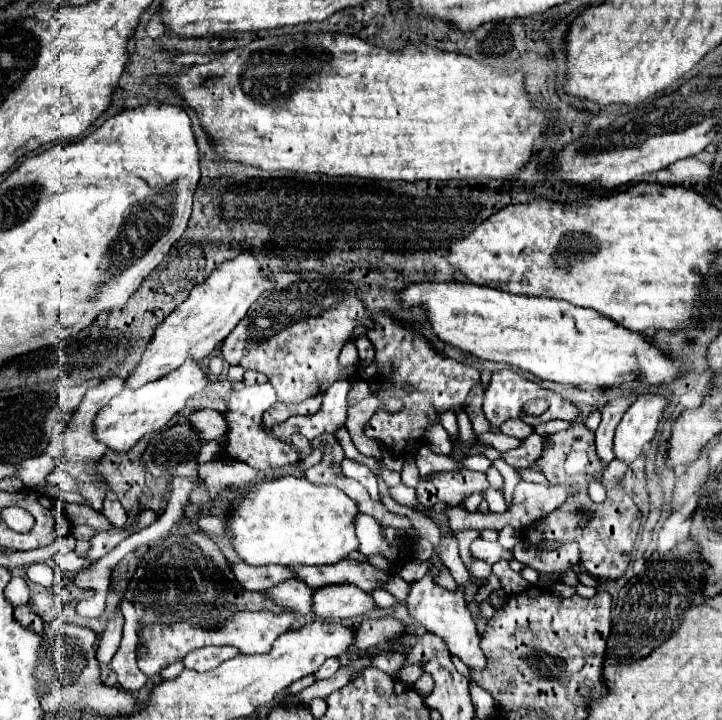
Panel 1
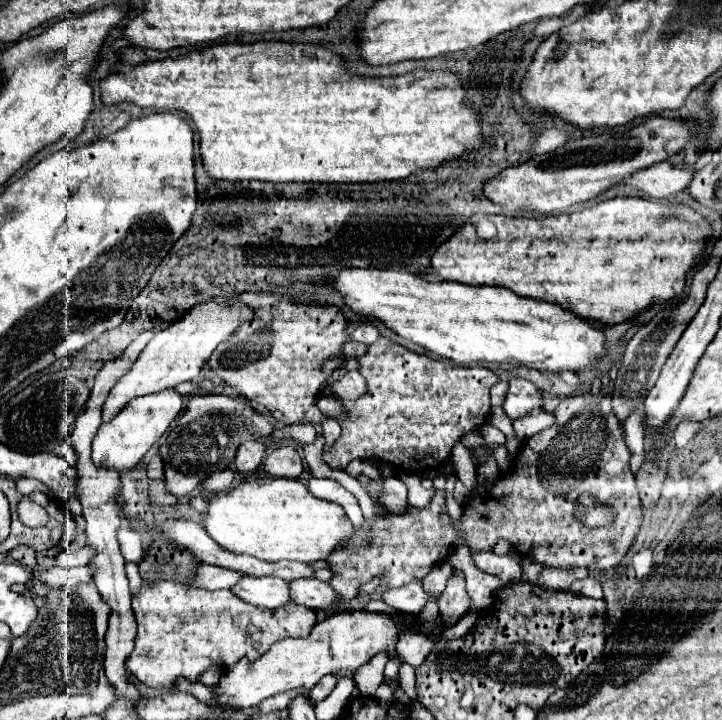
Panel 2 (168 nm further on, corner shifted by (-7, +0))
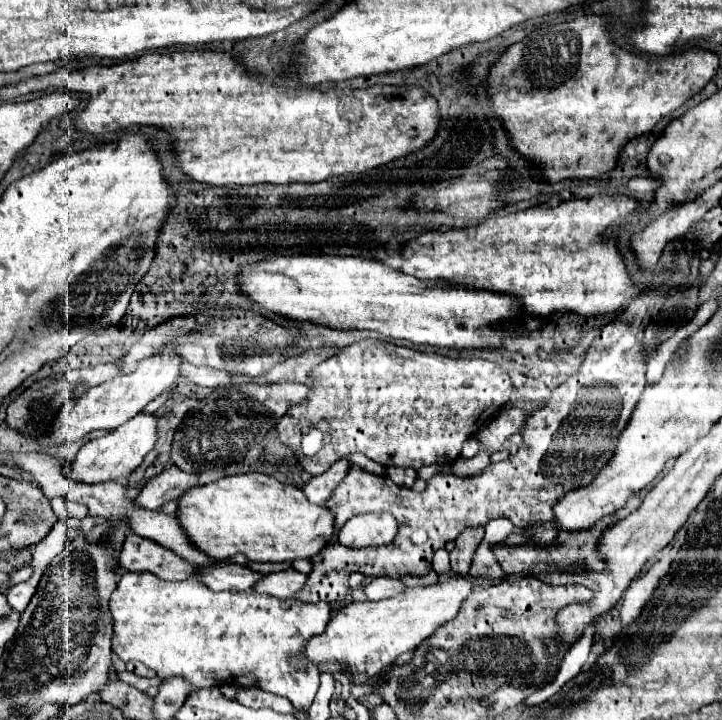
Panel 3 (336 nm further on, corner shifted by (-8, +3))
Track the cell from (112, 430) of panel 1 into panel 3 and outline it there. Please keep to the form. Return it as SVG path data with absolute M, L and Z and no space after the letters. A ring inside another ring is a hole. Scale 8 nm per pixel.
M139 413L125 425L117 427L113 433L107 433L99 439L87 441L75 455L73 461L67 461L63 467L65 477L77 483L101 483L101 481L119 481L125 483L127 477L141 465L143 457L153 449L157 441L157 417L149 413Z

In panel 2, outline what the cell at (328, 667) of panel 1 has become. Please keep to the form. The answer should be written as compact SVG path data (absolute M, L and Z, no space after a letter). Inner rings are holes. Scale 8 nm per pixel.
M328 674L328 676L324 676L324 680L320 680L320 684L316 684L316 688L310 690L310 696L316 702L320 702L322 698L326 698L332 692L334 686L336 686L336 674Z

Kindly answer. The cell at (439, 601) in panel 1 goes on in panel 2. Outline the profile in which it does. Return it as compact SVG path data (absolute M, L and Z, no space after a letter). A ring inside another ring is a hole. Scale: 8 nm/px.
M412 582L402 588L386 590L382 594L382 600L386 604L390 604L398 612L406 612L406 614L420 614L420 610L430 602L430 598L432 598L432 594L424 590L422 582Z

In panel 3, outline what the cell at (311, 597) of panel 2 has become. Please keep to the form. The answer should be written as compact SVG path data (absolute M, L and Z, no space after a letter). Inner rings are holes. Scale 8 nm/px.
M295 569L267 573L265 581L261 581L261 585L257 585L257 593L267 593L267 595L273 595L273 597L289 599L303 587L305 579L307 579L307 575L303 575Z

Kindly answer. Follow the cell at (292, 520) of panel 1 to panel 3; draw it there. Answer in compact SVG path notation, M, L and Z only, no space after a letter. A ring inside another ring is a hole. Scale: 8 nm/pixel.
M239 473L187 489L177 501L177 519L193 547L215 559L239 553L259 563L311 559L333 535L329 509L309 503L299 487L279 485L275 477L263 473Z

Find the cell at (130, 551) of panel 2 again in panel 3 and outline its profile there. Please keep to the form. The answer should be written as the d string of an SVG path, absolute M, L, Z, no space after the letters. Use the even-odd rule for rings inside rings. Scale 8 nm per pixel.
M135 533L127 535L119 563L127 571L133 573L149 571L159 579L167 579L167 581L191 579L195 573L195 567L183 561L181 557L177 557L173 551L145 537L137 537Z

